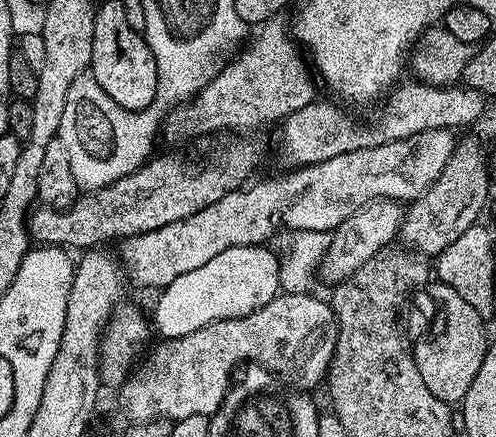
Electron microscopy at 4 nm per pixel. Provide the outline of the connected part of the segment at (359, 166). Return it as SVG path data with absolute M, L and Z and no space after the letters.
M428 130L419 132L415 136L407 136L403 140L395 140L371 148L359 148L355 152L343 152L339 156L331 156L331 160L292 169L291 174L269 178L266 182L254 181L240 190L227 192L227 196L215 200L215 204L207 204L207 208L183 220L175 220L163 228L155 228L146 234L124 239L120 243L119 261L128 277L130 279L133 277L137 282L142 280L147 267L155 268L159 286L164 288L171 284L171 280L179 280L179 276L187 272L195 272L195 268L203 268L207 260L215 260L215 256L219 256L219 252L227 252L227 248L259 246L268 243L270 241L268 238L272 239L282 229L281 225L285 225L284 229L289 232L306 230L332 232L352 213L357 212L369 202L393 199L398 204L408 204L414 198L421 198L423 192L427 192L431 184L435 184L435 180L443 172L447 162L451 160L454 145L454 131Z

